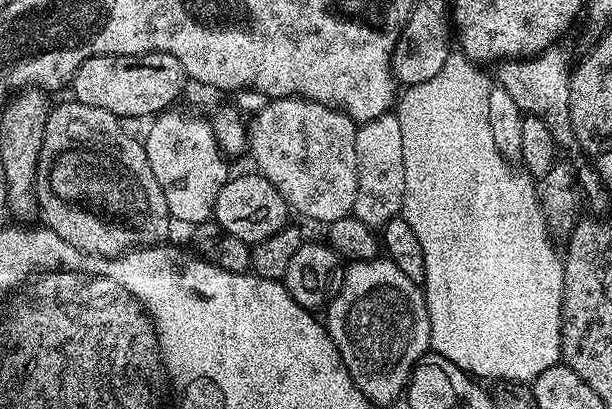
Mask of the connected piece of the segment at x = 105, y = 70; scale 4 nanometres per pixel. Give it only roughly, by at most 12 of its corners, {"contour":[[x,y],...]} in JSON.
{"contour":[[168,53],[90,57],[74,100],[120,119],[170,110],[183,89]]}

